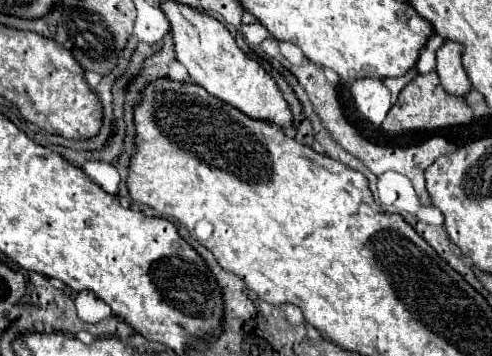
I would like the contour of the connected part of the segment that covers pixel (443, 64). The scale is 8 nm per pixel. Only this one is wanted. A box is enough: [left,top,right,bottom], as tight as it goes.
[436,41,470,97]

